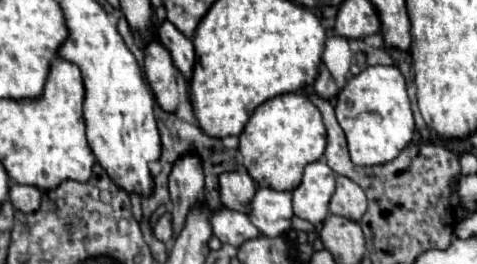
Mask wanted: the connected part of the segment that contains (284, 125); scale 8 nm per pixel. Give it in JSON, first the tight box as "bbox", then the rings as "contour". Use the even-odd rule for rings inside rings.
{"bbox":[239,93,327,191],"contour":[[[285,93],[259,105],[239,135],[243,165],[259,187],[293,191],[299,187],[305,165],[319,161],[325,153],[327,135],[319,109],[299,93]]]}

